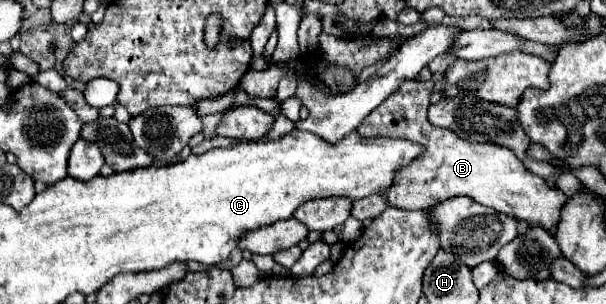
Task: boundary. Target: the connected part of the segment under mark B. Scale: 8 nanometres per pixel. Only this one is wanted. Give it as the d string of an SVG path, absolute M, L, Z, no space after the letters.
M432 80L404 82L358 128L364 136L408 138L426 148L420 160L414 160L408 168L400 170L396 184L386 194L388 204L402 210L426 210L448 198L468 196L482 206L512 216L514 220L524 220L530 228L538 226L548 232L554 230L568 196L558 188L550 188L544 178L528 172L524 164L516 160L514 152L508 152L508 148L502 148L500 144L468 142L446 128L432 126L426 120L432 86Z

